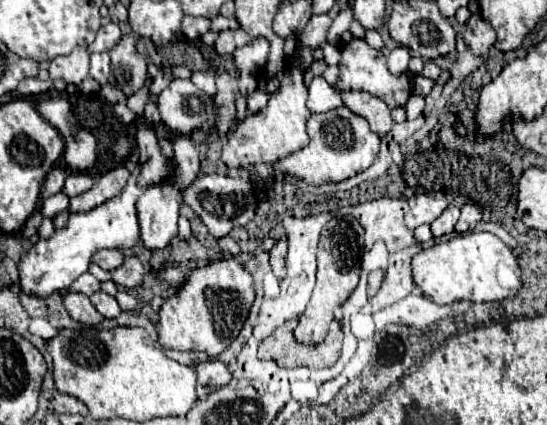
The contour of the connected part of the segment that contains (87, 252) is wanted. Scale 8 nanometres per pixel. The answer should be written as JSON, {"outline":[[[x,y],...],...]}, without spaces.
{"outline":[[[138,168],[132,172],[126,188],[120,196],[88,210],[88,212],[72,212],[68,224],[62,230],[56,230],[50,238],[38,240],[18,264],[18,286],[24,294],[36,294],[40,298],[50,296],[52,292],[68,290],[70,284],[88,270],[94,252],[102,248],[132,248],[140,240],[138,218],[136,218],[136,200],[144,192],[144,188],[136,186]]]}

